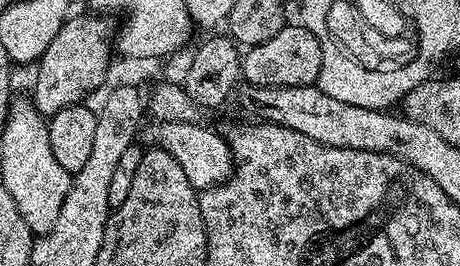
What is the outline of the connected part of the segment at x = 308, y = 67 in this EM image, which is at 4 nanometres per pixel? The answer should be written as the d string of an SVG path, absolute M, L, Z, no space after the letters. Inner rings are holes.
M288 25L256 47L246 48L241 59L241 75L252 87L310 87L318 84L324 40L301 25Z

